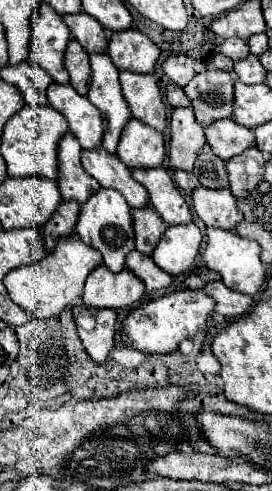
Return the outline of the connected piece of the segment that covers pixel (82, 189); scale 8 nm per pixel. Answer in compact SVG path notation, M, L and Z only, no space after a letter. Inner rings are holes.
M70 131L64 133L58 145L58 189L64 201L76 199L78 203L84 203L100 189L98 181L80 165L80 151L78 139Z

